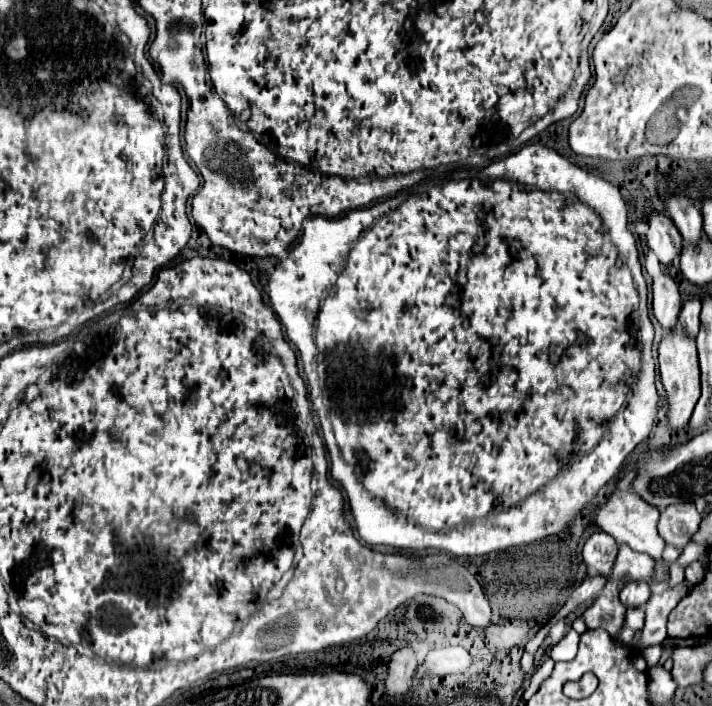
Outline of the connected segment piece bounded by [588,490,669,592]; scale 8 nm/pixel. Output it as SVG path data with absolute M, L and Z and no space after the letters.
M614 490L600 506L596 506L588 518L604 532L612 534L616 538L618 544L630 544L632 550L636 552L646 552L654 558L656 562L656 572L654 572L654 578L650 584L650 590L652 592L662 592L668 588L668 573L669 565L662 560L662 552L664 552L664 540L660 540L660 534L656 530L656 524L658 524L658 516L660 516L660 510L646 504L644 500L640 500L640 496L636 496L634 492L622 492L622 490Z

